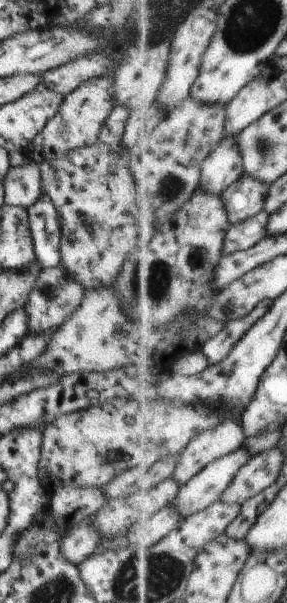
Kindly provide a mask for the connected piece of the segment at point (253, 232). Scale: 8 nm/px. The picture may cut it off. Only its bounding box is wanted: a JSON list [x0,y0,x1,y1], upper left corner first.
[227,210,270,255]

